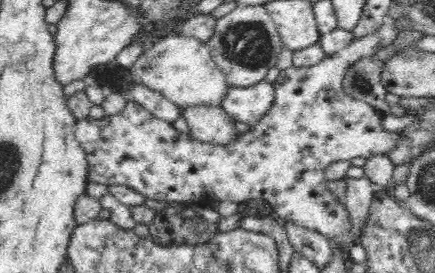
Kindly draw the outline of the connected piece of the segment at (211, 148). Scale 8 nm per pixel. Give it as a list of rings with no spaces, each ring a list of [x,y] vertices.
[[[386,18],[384,24],[364,36],[353,40],[336,54],[325,56],[318,64],[308,68],[294,66],[280,72],[274,84],[274,104],[260,122],[251,125],[250,131],[238,135],[230,145],[212,145],[179,133],[172,123],[156,118],[149,110],[134,100],[129,100],[122,112],[101,119],[77,120],[75,139],[86,152],[89,164],[88,180],[98,184],[126,185],[150,200],[171,203],[200,203],[203,195],[211,194],[219,202],[248,202],[265,200],[282,220],[295,222],[308,230],[315,230],[340,246],[352,247],[352,221],[346,205],[328,189],[324,170],[337,160],[352,160],[364,156],[390,155],[399,144],[400,131],[388,132],[382,127],[383,113],[371,104],[352,97],[344,91],[344,74],[360,58],[368,58],[396,40],[398,30]]]

